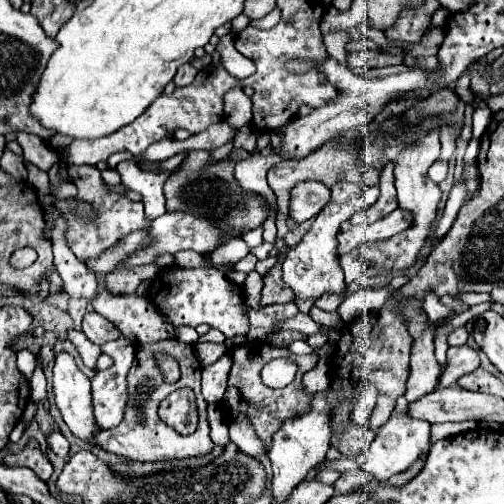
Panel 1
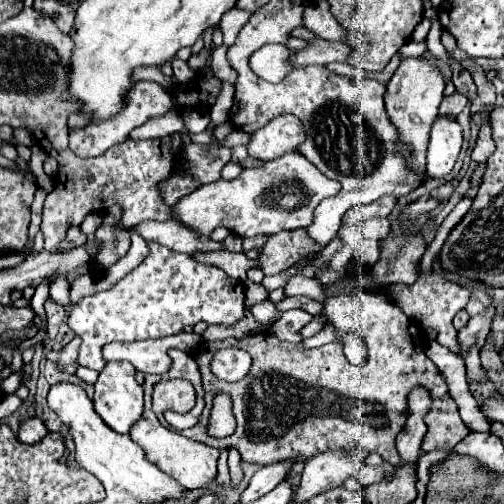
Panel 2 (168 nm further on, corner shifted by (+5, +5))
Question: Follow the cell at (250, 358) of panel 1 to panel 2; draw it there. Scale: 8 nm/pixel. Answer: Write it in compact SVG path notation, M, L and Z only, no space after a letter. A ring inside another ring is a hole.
M345 294L345 296L337 296L337 298L327 298L323 305L327 318L336 327L336 330L339 332L359 330L365 336L369 354L363 364L355 366L355 364L347 362L347 358L341 352L341 344L303 348L303 344L281 342L279 338L275 338L269 332L263 332L263 334L257 334L251 338L243 338L243 340L227 338L227 340L203 342L201 348L195 352L195 362L199 366L203 390L205 390L205 408L203 408L203 414L199 416L201 426L197 422L193 428L181 430L181 434L191 440L219 448L219 450L237 448L241 454L241 460L261 464L261 466L277 462L277 460L285 460L285 458L299 458L301 462L305 462L323 450L337 450L337 448L343 448L343 450L361 448L367 452L377 452L389 464L397 466L397 464L401 464L401 458L395 448L395 436L399 434L399 430L405 426L405 420L409 418L407 396L413 388L427 388L427 392L433 400L429 406L429 412L425 414L427 436L421 446L423 454L431 452L431 450L453 450L469 434L469 428L465 426L465 422L459 416L459 408L449 394L445 378L441 376L437 366L425 356L423 344L427 344L427 338L425 338L425 332L421 330L419 324L413 324L413 320L403 316L403 312L399 308L393 308L393 304L389 304L389 300L385 300L385 296L381 296L381 294L359 294L359 296ZM227 346L243 348L253 358L249 374L243 380L233 382L233 384L225 382L225 380L217 380L217 376L213 376L209 370L209 362L213 358L213 352L219 348L227 348ZM213 392L229 392L233 398L233 414L237 418L237 430L227 440L211 440L211 436L205 436L205 422L211 412Z

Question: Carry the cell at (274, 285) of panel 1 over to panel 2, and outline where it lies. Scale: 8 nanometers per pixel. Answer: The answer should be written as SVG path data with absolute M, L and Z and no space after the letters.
M305 230L297 232L279 232L277 236L269 236L265 246L261 248L259 262L265 274L279 274L289 270L301 256L311 252L321 252L323 246L309 238Z

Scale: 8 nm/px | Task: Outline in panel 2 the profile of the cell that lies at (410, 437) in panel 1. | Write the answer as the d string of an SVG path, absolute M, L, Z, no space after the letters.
M363 466L359 472L355 472L357 482L361 482L361 486L369 486L381 480L381 470L379 468L371 468L371 466Z

